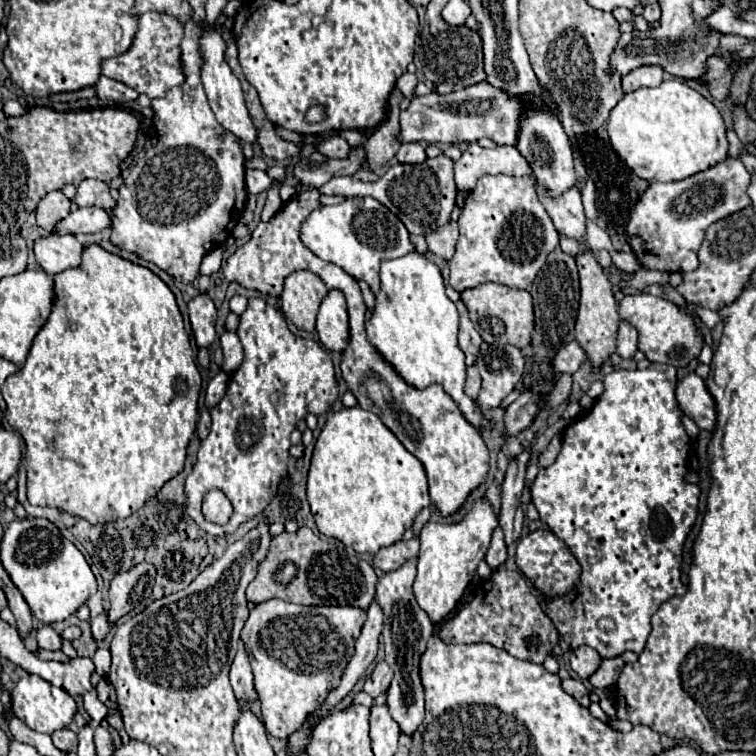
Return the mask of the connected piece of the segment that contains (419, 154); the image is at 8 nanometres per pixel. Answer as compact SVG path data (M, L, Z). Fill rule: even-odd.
M404 143L398 153L396 153L396 159L400 163L424 163L426 161L426 153L424 153L424 147L420 143Z

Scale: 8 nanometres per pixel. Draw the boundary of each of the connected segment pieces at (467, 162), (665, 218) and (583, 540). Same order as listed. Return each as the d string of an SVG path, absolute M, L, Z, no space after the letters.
M470 143L462 157L454 163L454 173L458 191L470 191L482 175L504 173L520 177L532 175L532 169L514 145L484 149L478 143Z
M726 157L714 167L682 181L652 183L642 193L642 199L632 207L628 221L628 237L638 261L648 269L670 273L692 271L694 267L698 267L696 251L704 239L706 229L714 221L750 207L750 197L746 195L748 185L748 169L740 159L732 157Z
M650 363L648 369L622 369L614 371L604 377L604 393L596 399L594 407L590 409L588 415L582 415L580 419L570 423L562 435L562 449L556 457L556 461L550 467L544 467L538 471L538 477L532 487L532 503L536 505L540 513L540 521L550 527L554 535L558 535L574 553L582 567L580 575L580 585L576 587L576 599L566 603L566 597L552 599L546 603L548 607L548 617L556 625L558 633L564 637L564 641L572 647L580 645L590 645L594 647L600 657L614 657L622 655L624 651L634 651L640 653L646 645L646 639L650 635L650 617L658 611L658 607L674 597L674 595L684 595L686 587L680 581L680 557L682 557L682 545L686 541L686 535L690 533L694 521L696 521L696 507L698 507L698 497L700 489L696 485L690 485L684 481L686 475L686 455L688 455L688 435L682 425L682 409L678 407L678 401L674 399L674 379L676 379L676 367L674 365L664 365L664 363Z

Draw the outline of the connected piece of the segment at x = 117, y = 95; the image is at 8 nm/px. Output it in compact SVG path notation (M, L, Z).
M100 77L98 83L96 83L96 93L100 99L122 99L122 101L130 101L130 99L138 99L138 93L130 87L126 87L124 83L120 81L114 81L114 79L108 79L108 77Z

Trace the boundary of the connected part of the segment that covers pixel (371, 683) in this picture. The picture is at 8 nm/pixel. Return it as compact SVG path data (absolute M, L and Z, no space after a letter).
M378 661L372 677L366 679L366 683L364 683L364 691L372 697L378 697L380 693L388 691L392 677L394 677L394 671L390 669L390 665L386 661Z

